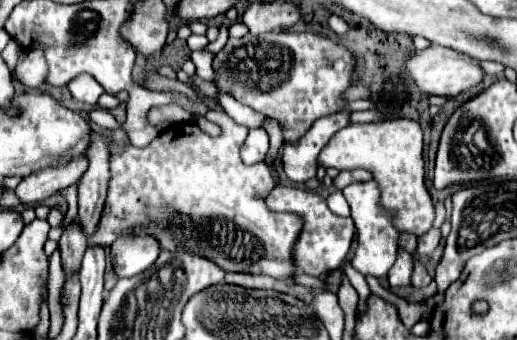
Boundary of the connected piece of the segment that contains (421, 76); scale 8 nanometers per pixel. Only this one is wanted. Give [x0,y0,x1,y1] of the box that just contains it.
[405,45,485,97]

